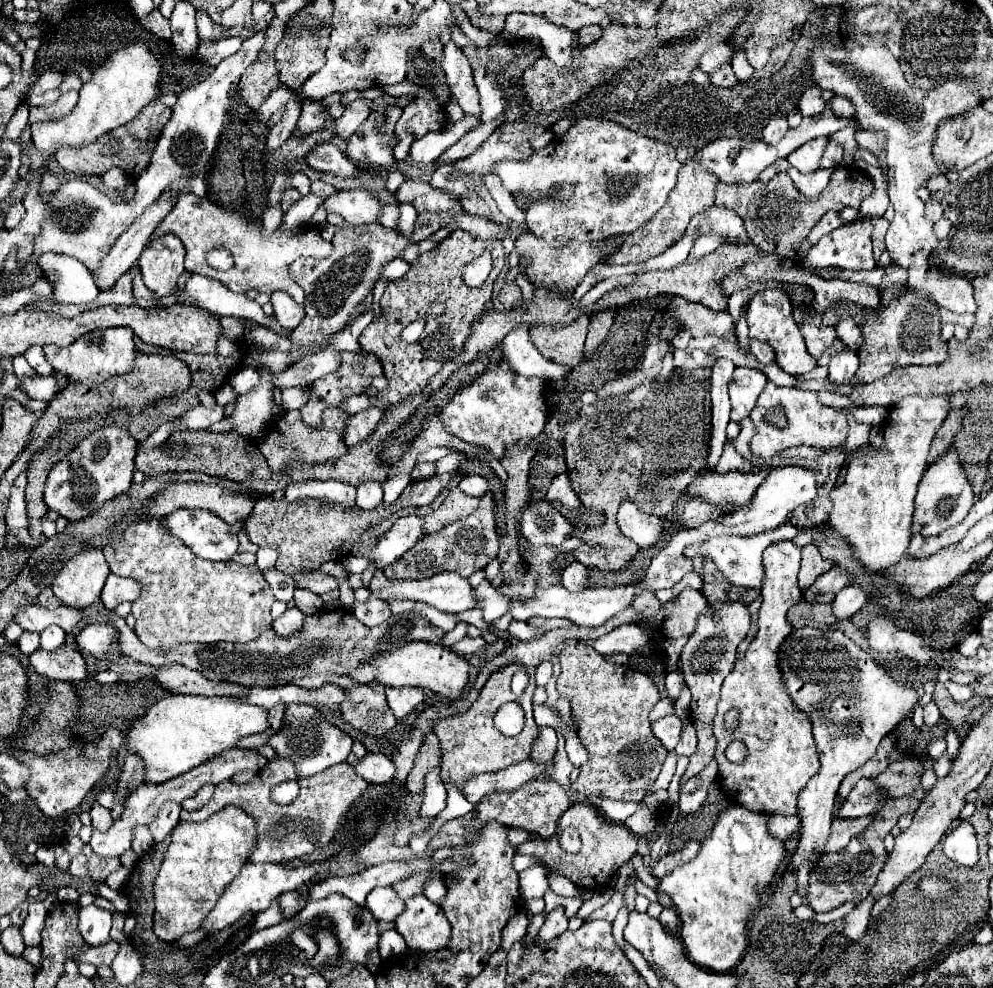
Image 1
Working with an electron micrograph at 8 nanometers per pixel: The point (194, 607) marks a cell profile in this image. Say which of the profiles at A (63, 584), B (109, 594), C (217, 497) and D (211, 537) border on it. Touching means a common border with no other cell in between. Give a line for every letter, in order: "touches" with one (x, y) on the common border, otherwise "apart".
A: touches (106, 561)
B: touches (131, 578)
C: touches (154, 515)
D: touches (188, 546)

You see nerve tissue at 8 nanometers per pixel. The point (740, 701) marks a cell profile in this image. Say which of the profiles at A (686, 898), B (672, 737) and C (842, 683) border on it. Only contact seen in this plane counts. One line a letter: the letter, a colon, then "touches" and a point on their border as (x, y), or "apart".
A: touches (748, 810)
B: apart
C: touches (804, 715)

